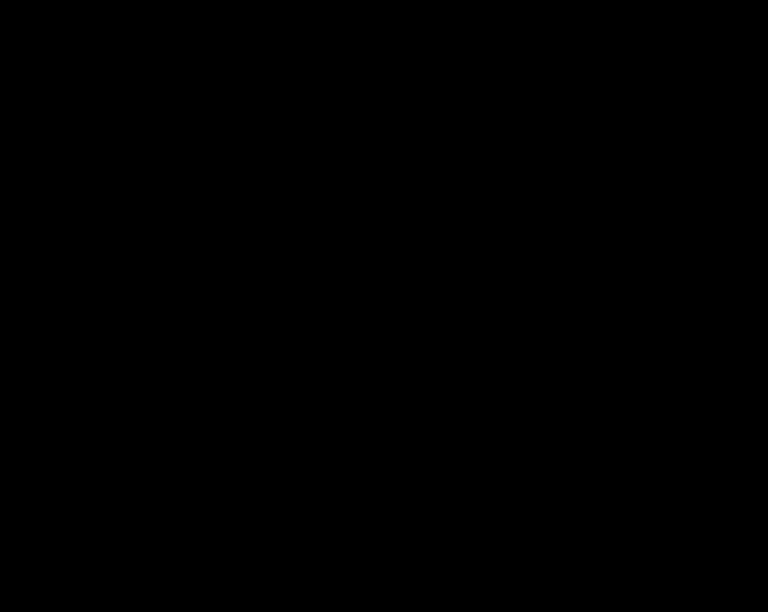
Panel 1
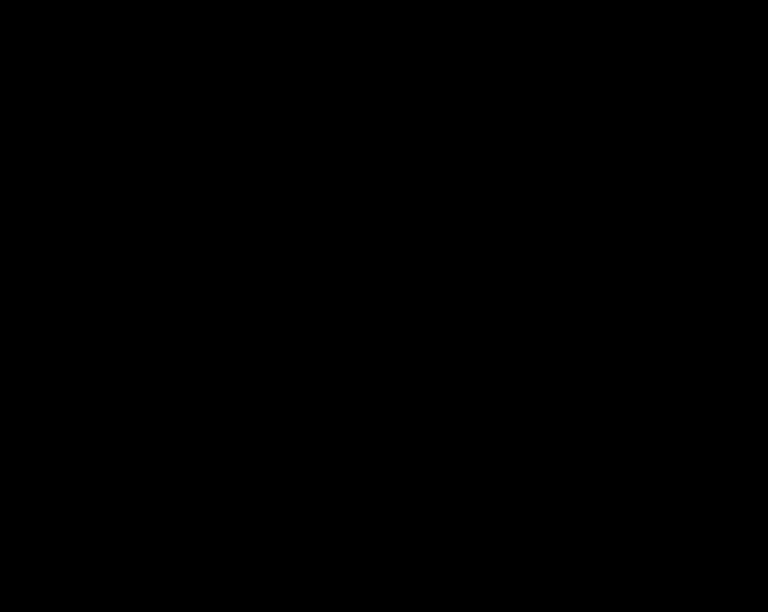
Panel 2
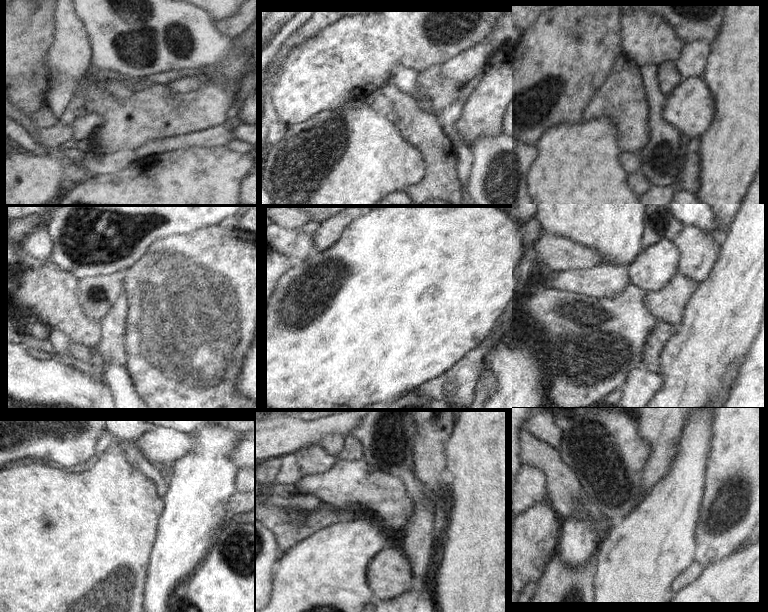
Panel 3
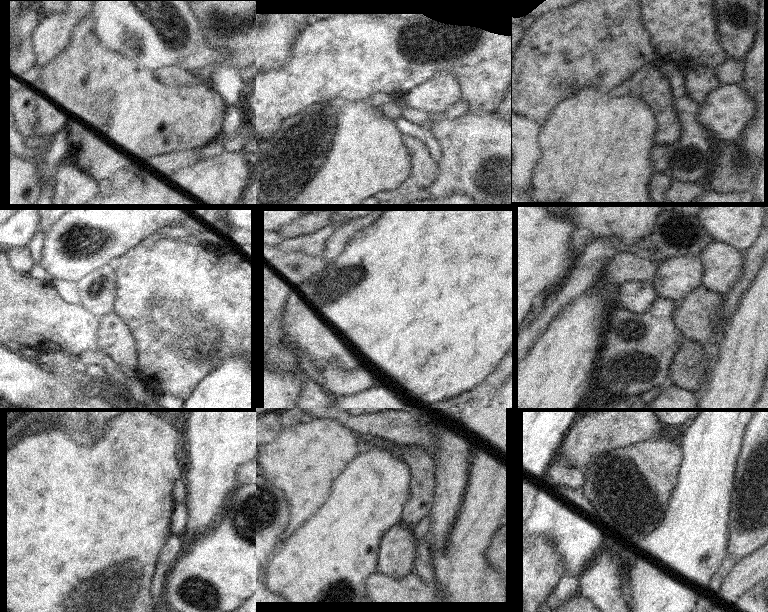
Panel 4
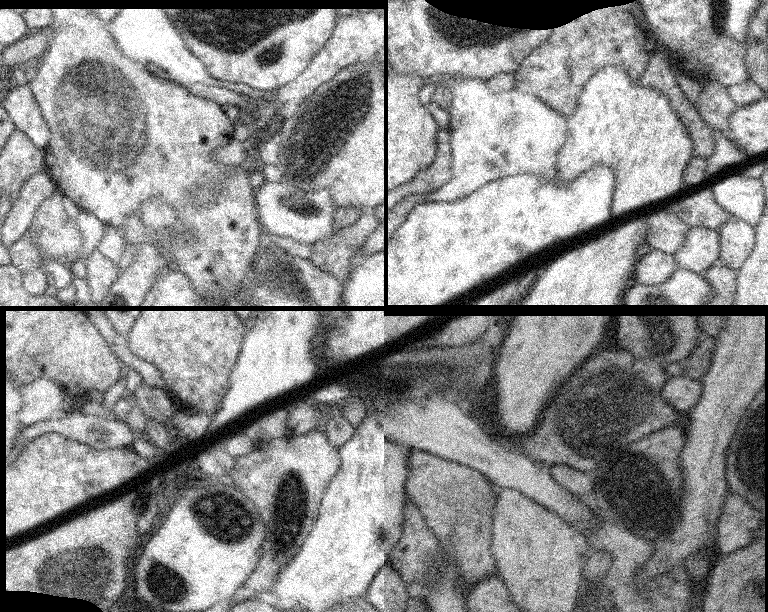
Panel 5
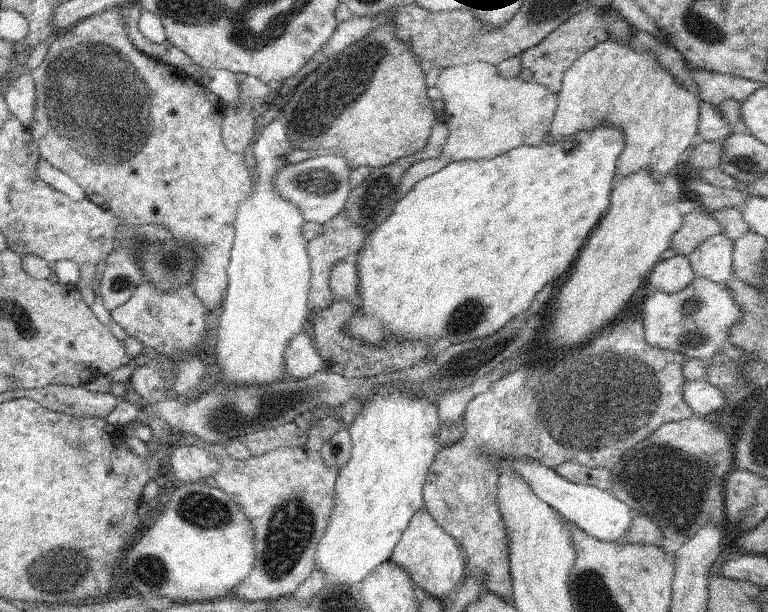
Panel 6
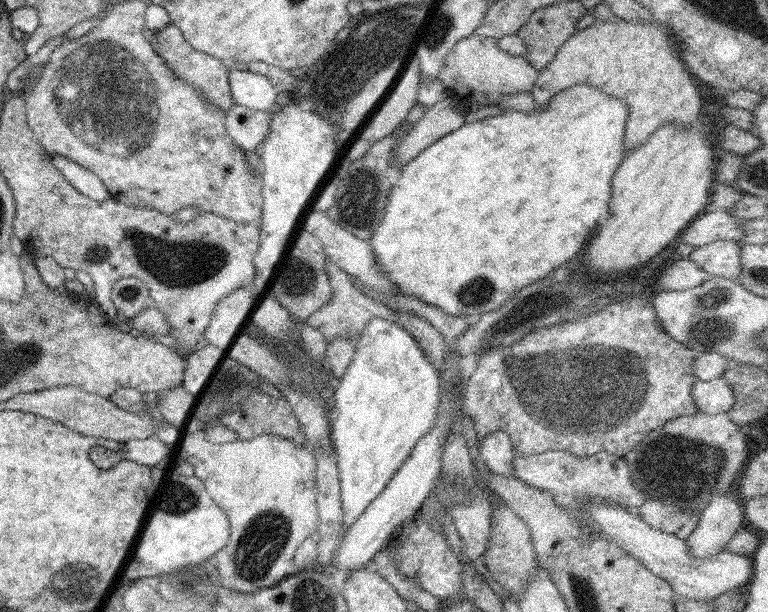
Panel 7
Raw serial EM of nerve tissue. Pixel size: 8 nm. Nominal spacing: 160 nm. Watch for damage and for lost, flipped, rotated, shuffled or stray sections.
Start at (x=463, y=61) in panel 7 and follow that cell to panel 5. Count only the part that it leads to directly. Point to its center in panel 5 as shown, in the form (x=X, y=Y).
(x=491, y=135)

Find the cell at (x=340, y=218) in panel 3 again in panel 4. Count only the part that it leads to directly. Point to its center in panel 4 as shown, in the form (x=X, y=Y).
(x=336, y=244)

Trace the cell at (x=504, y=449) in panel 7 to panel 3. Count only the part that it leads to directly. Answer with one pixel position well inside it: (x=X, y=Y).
(x=531, y=486)

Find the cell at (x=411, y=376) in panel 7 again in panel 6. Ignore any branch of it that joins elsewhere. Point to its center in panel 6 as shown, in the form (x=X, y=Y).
(x=393, y=444)

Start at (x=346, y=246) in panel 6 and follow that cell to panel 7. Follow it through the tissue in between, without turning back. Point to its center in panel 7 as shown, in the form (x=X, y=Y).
(x=302, y=286)

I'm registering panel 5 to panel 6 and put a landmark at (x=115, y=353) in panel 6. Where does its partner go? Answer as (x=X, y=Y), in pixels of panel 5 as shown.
(x=125, y=379)

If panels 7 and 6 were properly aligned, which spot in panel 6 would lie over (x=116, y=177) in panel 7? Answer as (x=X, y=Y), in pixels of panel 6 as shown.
(x=107, y=179)

